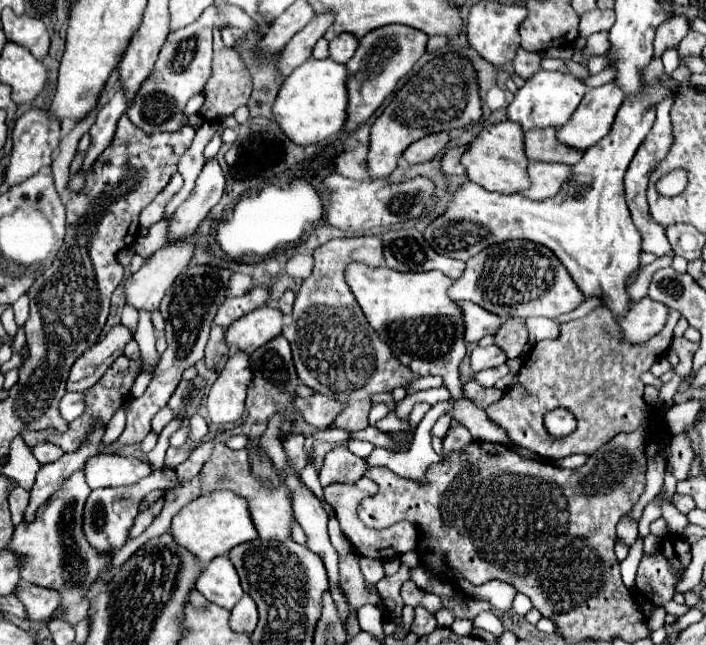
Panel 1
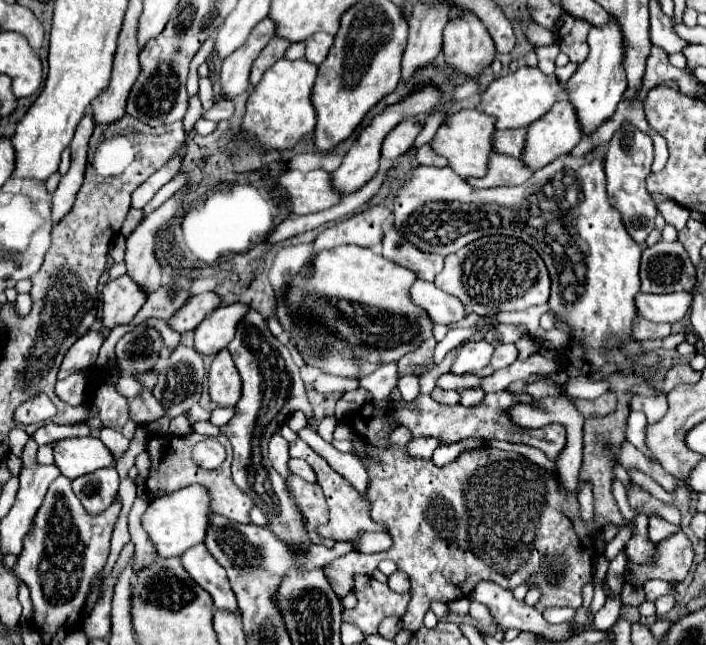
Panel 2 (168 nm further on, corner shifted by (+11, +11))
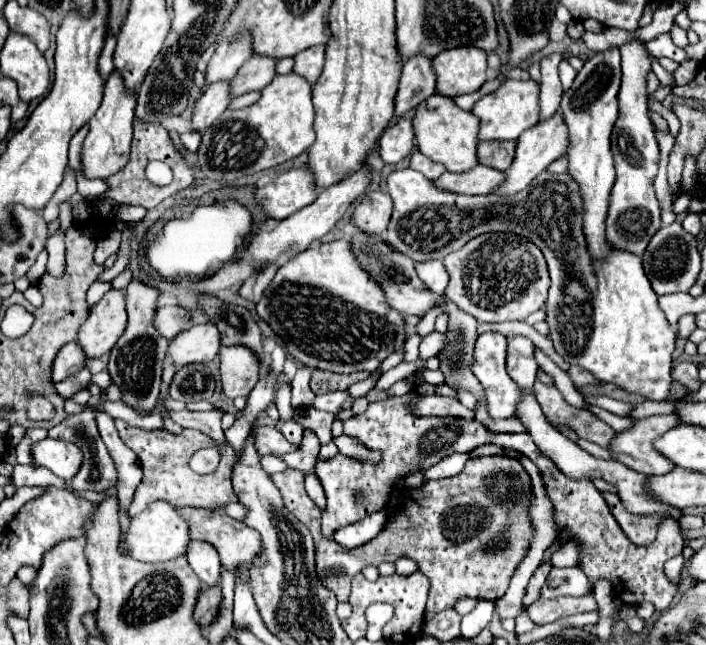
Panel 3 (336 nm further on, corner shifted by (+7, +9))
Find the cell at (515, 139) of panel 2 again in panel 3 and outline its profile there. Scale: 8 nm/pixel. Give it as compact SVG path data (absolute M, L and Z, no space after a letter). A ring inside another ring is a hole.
M480 142L478 162L494 170L506 170L512 164L516 142Z

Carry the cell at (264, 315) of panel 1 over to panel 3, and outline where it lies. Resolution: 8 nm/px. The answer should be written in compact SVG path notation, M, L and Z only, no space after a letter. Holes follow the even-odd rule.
M212 322L190 326L188 330L182 330L174 340L170 340L168 346L168 358L178 368L194 364L194 362L210 362L220 350L220 334L216 332L216 326Z

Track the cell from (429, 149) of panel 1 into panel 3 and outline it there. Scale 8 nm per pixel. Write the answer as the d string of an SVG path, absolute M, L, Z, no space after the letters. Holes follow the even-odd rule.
M400 118L394 126L390 126L380 138L380 156L386 164L398 164L404 160L414 146L412 120Z

